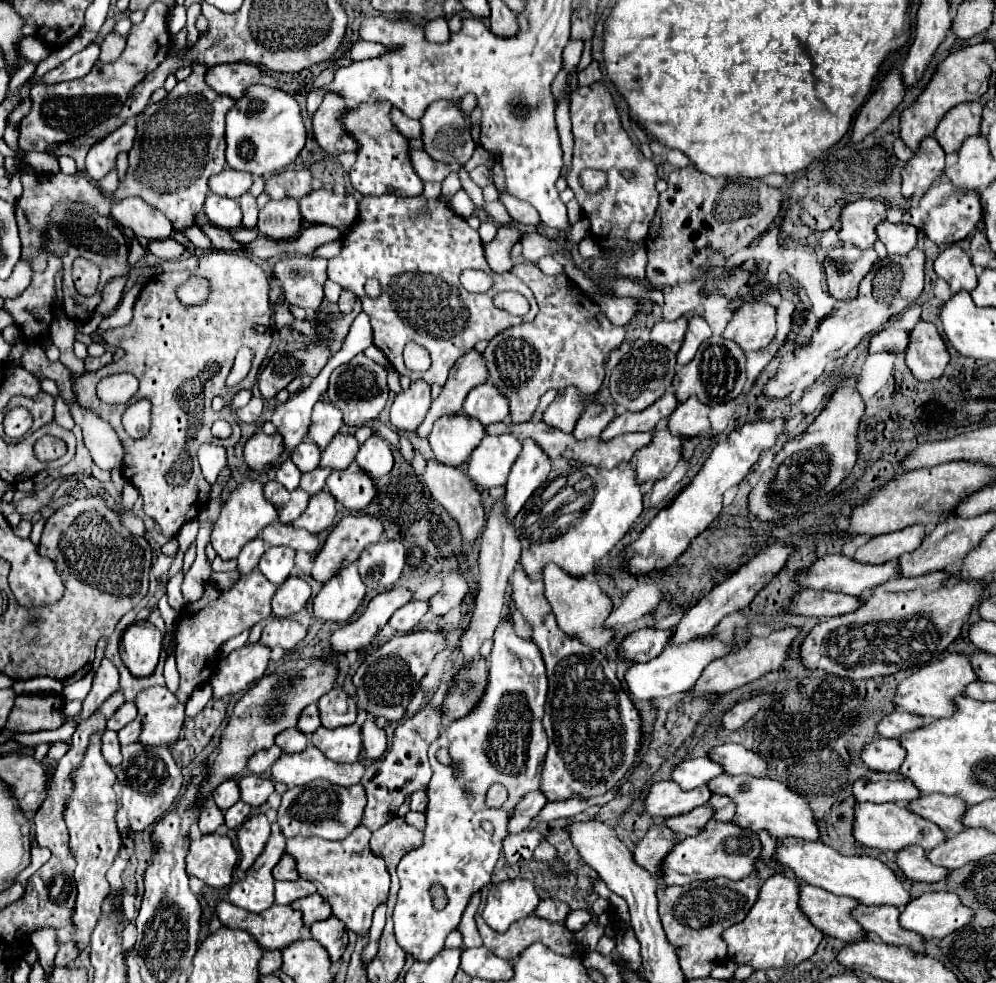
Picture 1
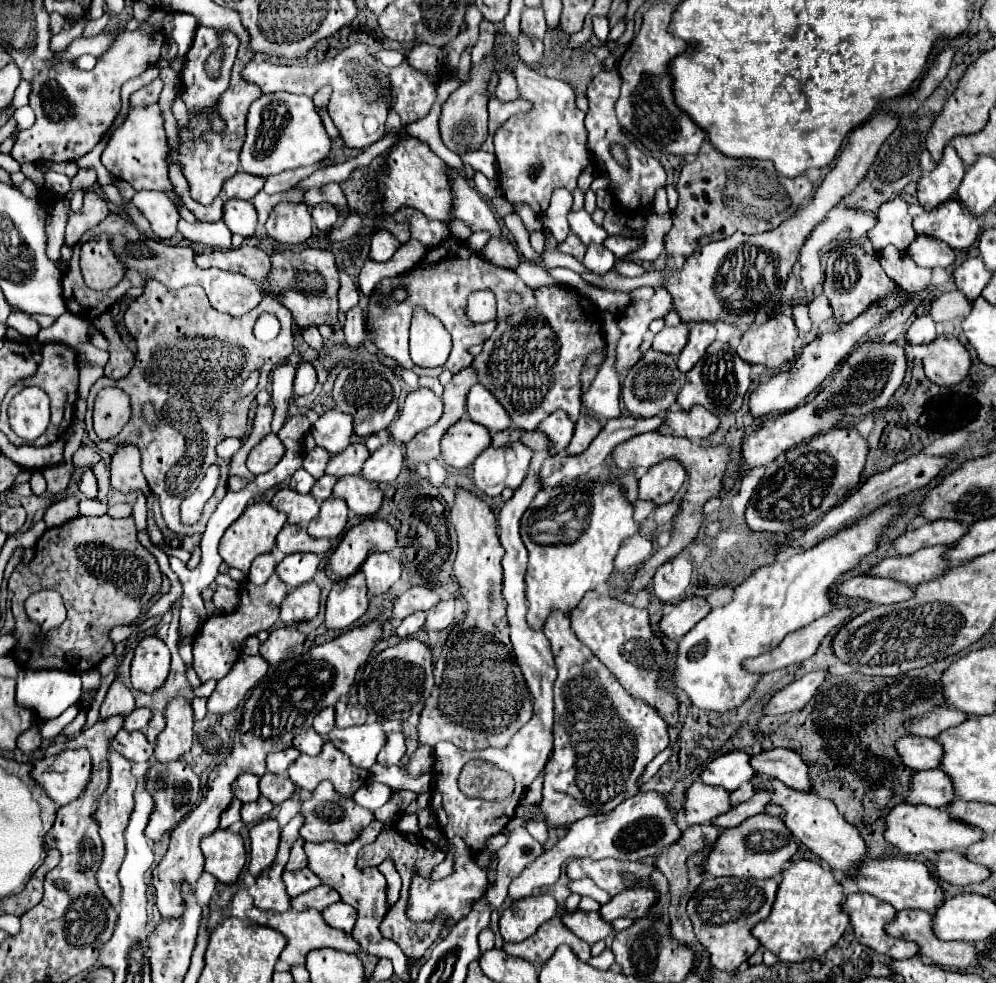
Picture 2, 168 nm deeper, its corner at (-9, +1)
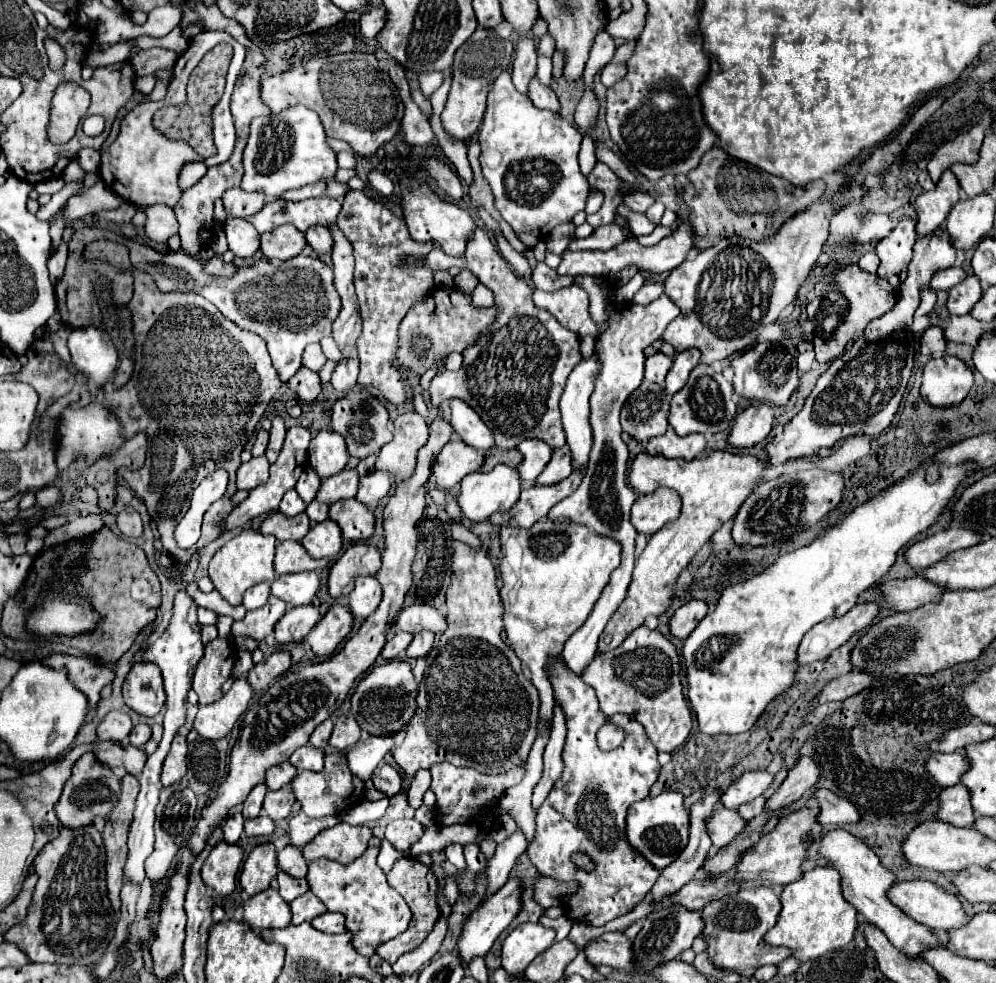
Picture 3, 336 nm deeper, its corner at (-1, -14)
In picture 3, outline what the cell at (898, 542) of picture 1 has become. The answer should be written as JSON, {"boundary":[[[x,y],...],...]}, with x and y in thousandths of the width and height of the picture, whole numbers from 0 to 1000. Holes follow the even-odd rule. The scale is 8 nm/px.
{"boundary":[[[949,538],[949,540],[943,540],[935,546],[929,546],[921,552],[917,552],[909,561],[909,571],[919,581],[925,581],[925,579],[933,577],[935,573],[941,573],[943,569],[947,569],[947,565],[951,565],[955,561],[961,561],[961,558],[977,556],[979,552],[983,552],[983,544],[979,544],[977,540]]]}

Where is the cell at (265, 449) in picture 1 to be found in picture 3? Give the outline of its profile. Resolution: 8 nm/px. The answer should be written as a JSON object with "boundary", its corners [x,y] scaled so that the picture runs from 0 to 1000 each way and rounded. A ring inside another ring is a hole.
{"boundary":[[[266,463],[254,465],[252,469],[244,471],[238,477],[238,497],[252,499],[258,493],[266,491],[268,489],[268,483],[270,483],[270,469],[268,469],[268,465]]]}

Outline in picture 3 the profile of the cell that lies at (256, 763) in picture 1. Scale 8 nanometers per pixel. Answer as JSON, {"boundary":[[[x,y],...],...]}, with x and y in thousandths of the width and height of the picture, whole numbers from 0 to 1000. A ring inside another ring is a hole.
{"boundary":[[[290,774],[282,776],[282,778],[276,778],[276,780],[270,780],[268,782],[268,790],[266,790],[266,799],[276,805],[276,803],[282,803],[284,799],[292,797],[294,790],[298,788],[298,782],[292,780]]]}

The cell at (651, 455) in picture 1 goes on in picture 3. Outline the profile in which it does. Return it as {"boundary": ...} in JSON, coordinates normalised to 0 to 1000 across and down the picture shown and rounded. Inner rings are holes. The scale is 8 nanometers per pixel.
{"boundary":[[[662,495],[652,504],[642,504],[634,516],[634,532],[640,542],[656,544],[670,530],[678,528],[684,518],[684,508],[676,497]]]}

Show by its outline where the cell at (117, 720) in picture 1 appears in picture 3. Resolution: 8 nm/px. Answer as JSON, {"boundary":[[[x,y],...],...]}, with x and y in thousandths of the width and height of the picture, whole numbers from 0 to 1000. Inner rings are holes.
{"boundary":[[[136,738],[130,746],[130,756],[144,762],[144,758],[148,756],[150,750],[152,750],[152,740],[150,738]]]}

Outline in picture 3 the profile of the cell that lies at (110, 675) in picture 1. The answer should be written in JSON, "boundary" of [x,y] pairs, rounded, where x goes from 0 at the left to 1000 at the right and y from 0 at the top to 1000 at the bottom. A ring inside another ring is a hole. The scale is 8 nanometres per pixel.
{"boundary":[[[109,723],[105,727],[105,731],[99,736],[97,740],[97,752],[99,754],[107,754],[107,752],[113,752],[113,754],[123,754],[130,744],[132,744],[132,731],[128,725],[123,723]]]}

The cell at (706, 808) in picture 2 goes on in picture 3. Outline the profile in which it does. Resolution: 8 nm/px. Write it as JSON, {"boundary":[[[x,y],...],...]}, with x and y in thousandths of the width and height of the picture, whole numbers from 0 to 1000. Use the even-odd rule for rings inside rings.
{"boundary":[[[722,821],[718,827],[710,833],[710,847],[718,860],[718,864],[730,860],[740,847],[744,847],[748,841],[748,835],[742,831],[740,825]]]}

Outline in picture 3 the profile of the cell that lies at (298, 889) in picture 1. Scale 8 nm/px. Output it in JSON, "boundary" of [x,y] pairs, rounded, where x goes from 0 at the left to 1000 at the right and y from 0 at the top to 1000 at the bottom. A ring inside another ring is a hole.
{"boundary":[[[280,886],[280,890],[278,890],[278,898],[280,898],[280,910],[282,910],[288,919],[292,919],[294,915],[298,915],[300,910],[304,910],[304,908],[310,906],[308,894],[290,892],[290,890],[284,888],[284,886]]]}

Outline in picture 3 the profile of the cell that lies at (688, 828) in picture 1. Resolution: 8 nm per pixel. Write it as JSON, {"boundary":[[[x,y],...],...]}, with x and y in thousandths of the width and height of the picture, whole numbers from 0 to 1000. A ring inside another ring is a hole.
{"boundary":[[[802,772],[796,782],[792,782],[790,792],[784,797],[784,801],[776,807],[776,811],[770,813],[768,825],[782,825],[796,815],[804,813],[814,801],[818,801],[822,792],[822,776],[820,772]]]}

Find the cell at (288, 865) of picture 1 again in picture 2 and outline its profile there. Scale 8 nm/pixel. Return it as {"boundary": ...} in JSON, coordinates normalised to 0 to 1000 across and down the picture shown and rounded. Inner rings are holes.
{"boundary":[[[304,852],[296,855],[296,859],[294,859],[294,863],[292,863],[290,877],[288,877],[288,883],[290,883],[290,885],[300,885],[300,883],[306,883],[306,881],[308,881],[308,869],[306,869],[306,865],[304,865],[304,859],[306,859]]]}

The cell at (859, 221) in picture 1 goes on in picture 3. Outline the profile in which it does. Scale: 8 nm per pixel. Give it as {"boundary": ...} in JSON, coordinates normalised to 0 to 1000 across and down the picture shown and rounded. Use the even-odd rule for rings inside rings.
{"boundary":[[[907,221],[903,223],[901,231],[879,251],[879,257],[885,266],[881,280],[891,284],[897,292],[903,292],[911,282],[911,270],[915,266],[915,251],[919,243],[919,223]]]}

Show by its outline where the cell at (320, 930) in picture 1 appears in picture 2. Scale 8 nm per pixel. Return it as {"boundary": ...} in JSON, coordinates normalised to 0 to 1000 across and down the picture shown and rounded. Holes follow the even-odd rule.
{"boundary":[[[338,918],[338,920],[332,920],[330,924],[324,926],[324,934],[328,940],[332,940],[334,944],[340,944],[340,946],[346,946],[348,950],[354,946],[356,942],[356,936],[358,936],[358,926],[352,924],[350,920],[346,918]]]}

